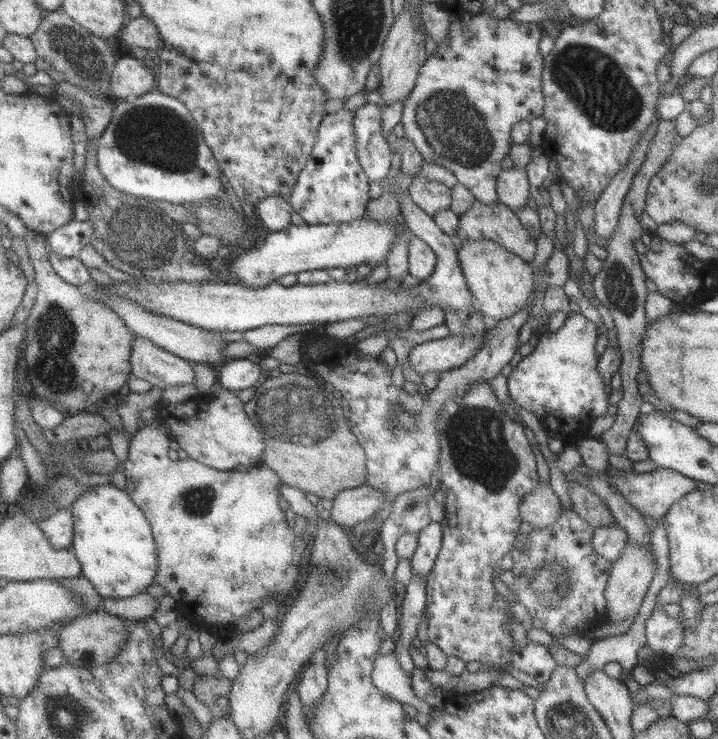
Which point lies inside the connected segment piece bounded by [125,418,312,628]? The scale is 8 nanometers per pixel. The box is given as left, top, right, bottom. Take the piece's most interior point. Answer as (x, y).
(225, 547)

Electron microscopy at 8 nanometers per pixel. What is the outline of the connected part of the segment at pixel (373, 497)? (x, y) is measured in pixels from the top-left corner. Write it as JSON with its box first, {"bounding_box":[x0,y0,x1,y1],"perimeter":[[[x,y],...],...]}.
{"bounding_box":[326,483,382,527],"perimeter":[[[364,483],[357,488],[343,489],[332,498],[326,518],[341,527],[369,520],[380,509],[382,494]]]}

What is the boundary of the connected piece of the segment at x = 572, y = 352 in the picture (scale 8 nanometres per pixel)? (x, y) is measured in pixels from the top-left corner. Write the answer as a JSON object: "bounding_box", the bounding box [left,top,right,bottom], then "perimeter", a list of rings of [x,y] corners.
{"bounding_box":[506,309,612,446],"perimeter":[[[573,309],[567,314],[558,331],[543,334],[533,351],[521,358],[506,378],[507,394],[511,405],[530,412],[545,431],[546,438],[561,439],[568,446],[575,446],[580,439],[589,436],[589,425],[596,418],[606,415],[607,398],[612,389],[609,383],[604,383],[597,372],[598,355],[595,352],[597,338],[596,325]]]}

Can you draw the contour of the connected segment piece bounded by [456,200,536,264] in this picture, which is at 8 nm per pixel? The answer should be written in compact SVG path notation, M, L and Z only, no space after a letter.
M475 200L469 209L458 215L456 237L458 243L466 242L466 240L490 240L514 252L529 264L535 256L536 240L528 234L514 212L498 200L489 204Z

